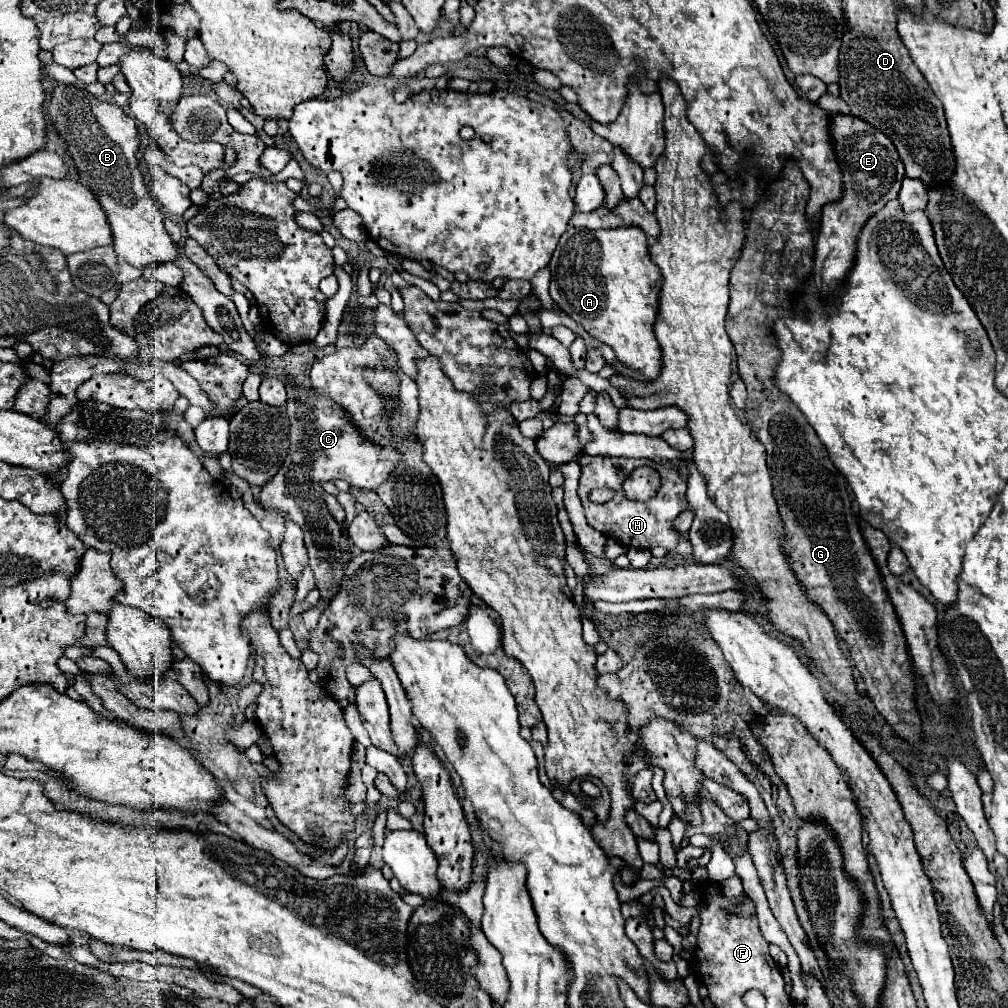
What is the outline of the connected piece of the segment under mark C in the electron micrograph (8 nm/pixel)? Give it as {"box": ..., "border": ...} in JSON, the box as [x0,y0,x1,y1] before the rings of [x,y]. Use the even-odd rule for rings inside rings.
{"box":[261,388,403,600],"border":[[[297,388],[297,400],[287,404],[287,416],[291,422],[289,456],[283,462],[283,468],[279,468],[279,472],[263,486],[261,504],[265,508],[277,508],[277,512],[283,512],[301,524],[305,530],[309,566],[313,568],[317,588],[321,590],[321,598],[331,600],[337,594],[343,578],[343,568],[337,562],[341,558],[341,530],[323,502],[321,482],[341,478],[355,488],[375,490],[391,476],[393,468],[401,464],[403,454],[399,450],[363,440],[345,410],[329,398],[315,396],[311,388]]]}

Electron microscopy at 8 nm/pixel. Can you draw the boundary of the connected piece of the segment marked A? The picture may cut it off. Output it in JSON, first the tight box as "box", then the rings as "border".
{"box":[551,226,661,380],"border":[[[637,226],[605,228],[591,234],[573,234],[569,228],[553,252],[551,298],[593,338],[609,344],[621,364],[639,370],[647,380],[657,378],[661,370],[661,350],[653,334],[659,286],[659,268],[651,264],[647,236]]]}

